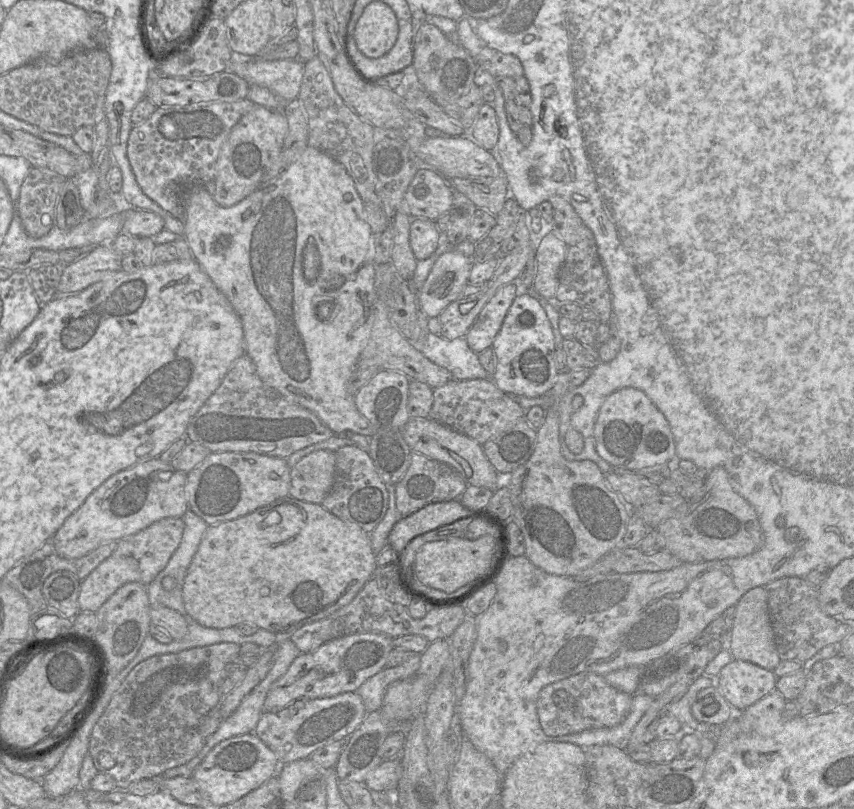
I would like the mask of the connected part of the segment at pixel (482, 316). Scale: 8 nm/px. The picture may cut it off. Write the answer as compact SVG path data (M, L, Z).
M508 283L500 287L484 305L472 326L465 334L471 350L479 354L492 347L506 313L516 296L517 286Z

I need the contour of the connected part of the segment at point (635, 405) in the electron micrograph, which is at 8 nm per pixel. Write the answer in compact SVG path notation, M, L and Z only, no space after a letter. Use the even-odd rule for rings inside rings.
M633 387L620 388L605 398L595 420L594 439L597 453L612 468L640 470L677 458L665 416L642 390Z

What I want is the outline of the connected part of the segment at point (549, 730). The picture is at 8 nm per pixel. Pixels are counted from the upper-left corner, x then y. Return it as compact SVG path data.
M583 672L545 686L537 699L537 713L547 736L562 736L618 725L630 711L632 698L612 687L604 676Z

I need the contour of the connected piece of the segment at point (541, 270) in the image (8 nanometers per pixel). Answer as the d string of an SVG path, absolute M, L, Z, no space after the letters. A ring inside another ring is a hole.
M554 232L541 239L536 249L537 271L532 285L540 298L550 299L555 296L567 249L567 244Z

